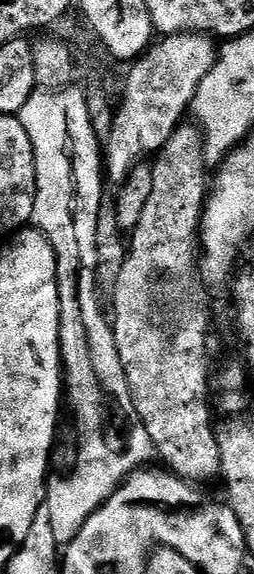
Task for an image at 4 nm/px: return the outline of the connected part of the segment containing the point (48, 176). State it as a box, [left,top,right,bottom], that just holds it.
[18,87,154,547]

